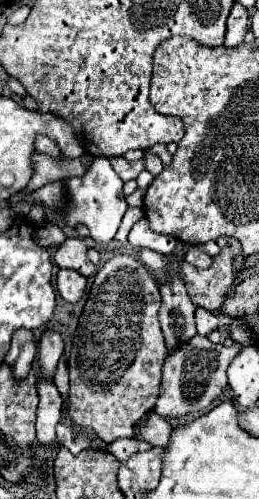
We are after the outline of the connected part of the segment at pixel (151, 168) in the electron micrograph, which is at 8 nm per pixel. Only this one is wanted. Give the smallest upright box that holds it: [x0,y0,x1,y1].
[143,153,163,177]

